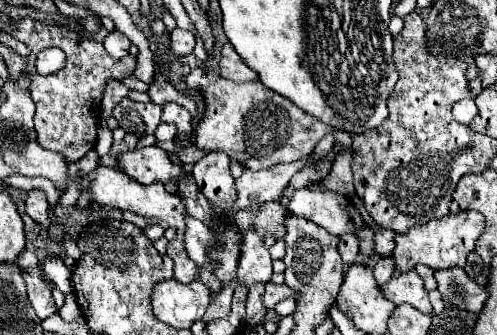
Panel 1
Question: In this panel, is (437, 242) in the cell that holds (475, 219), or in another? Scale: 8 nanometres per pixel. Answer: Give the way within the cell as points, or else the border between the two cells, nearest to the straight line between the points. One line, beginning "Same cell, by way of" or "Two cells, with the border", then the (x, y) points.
Same cell, by way of (446, 233), (435, 239)

